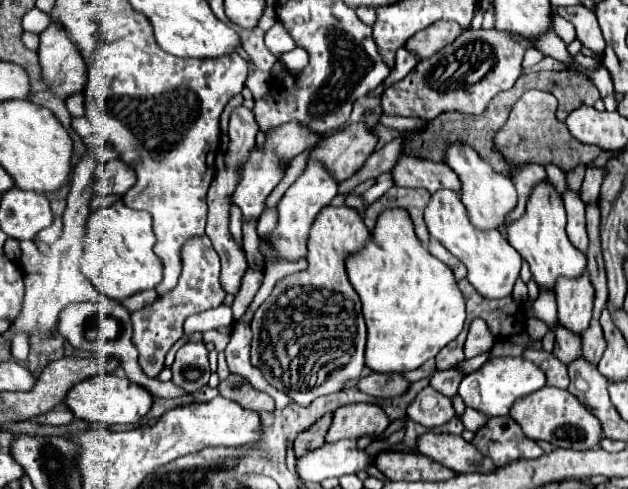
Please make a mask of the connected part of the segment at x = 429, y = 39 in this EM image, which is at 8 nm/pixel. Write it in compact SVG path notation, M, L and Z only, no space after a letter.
M439 21L435 25L429 25L427 29L415 33L411 41L407 41L409 49L413 53L419 53L421 59L427 59L441 51L445 45L453 43L463 33L463 27L455 21Z

